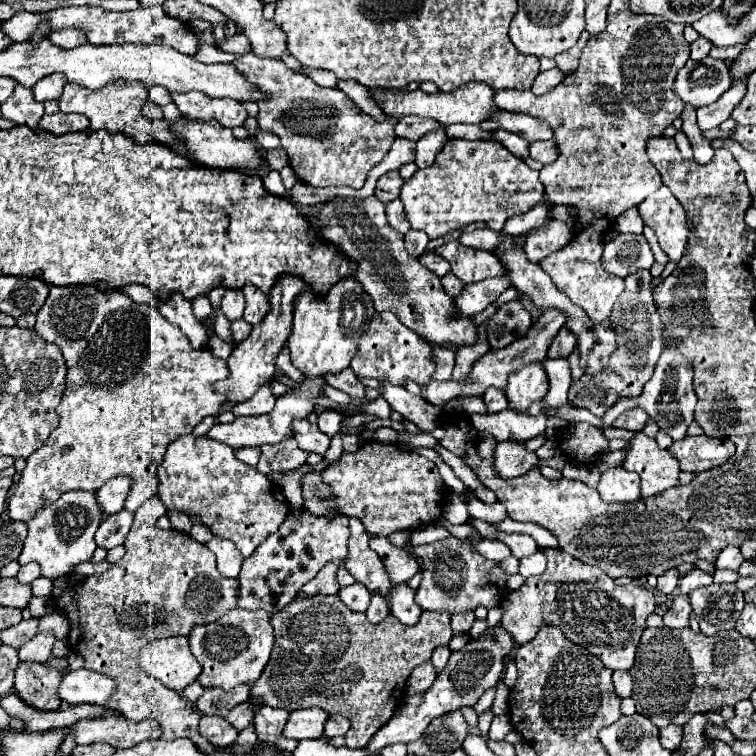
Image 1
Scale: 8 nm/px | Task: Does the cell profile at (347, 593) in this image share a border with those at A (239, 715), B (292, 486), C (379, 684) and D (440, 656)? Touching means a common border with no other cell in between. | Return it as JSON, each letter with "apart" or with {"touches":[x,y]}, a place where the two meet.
{"A":"apart","B":"apart","C":{"touches":[349,607]},"D":"apart"}

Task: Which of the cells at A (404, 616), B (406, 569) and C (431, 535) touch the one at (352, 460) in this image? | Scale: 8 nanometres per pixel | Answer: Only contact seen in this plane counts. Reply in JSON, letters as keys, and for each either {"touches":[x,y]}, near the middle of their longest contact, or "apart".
{"A":"apart","B":{"touches":[379,535]},"C":{"touches":[424,525]}}

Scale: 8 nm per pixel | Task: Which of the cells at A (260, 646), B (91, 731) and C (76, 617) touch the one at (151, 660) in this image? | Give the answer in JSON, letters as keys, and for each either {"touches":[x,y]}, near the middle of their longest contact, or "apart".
{"A":{"touches":[195,658]},"B":"apart","C":{"touches":[152,675]}}

